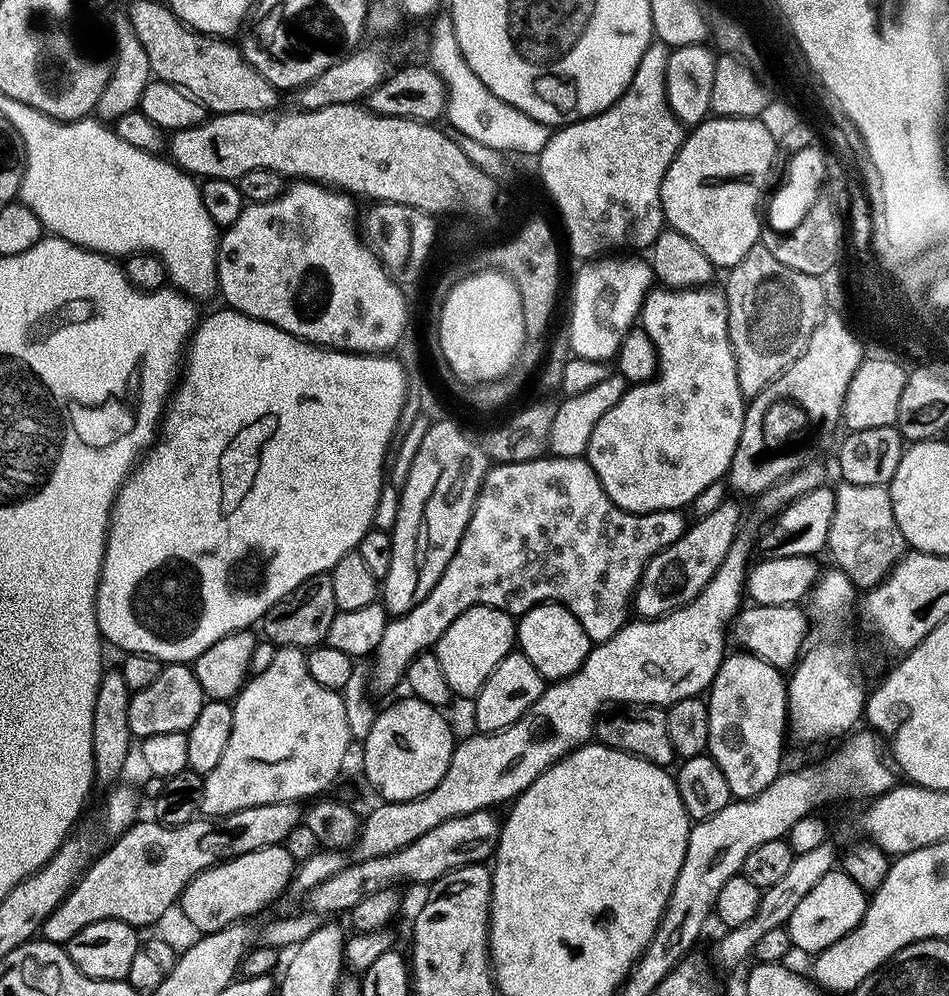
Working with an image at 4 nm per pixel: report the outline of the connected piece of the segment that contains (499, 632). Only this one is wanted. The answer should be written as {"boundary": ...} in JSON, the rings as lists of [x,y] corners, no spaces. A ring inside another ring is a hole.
{"boundary":[[[476,605],[474,608],[467,608],[460,617],[440,636],[440,641],[434,646],[434,653],[445,674],[445,680],[457,697],[475,697],[481,686],[490,678],[494,666],[506,658],[506,654],[513,651],[516,644],[516,620],[511,612],[503,612],[490,606]]]}

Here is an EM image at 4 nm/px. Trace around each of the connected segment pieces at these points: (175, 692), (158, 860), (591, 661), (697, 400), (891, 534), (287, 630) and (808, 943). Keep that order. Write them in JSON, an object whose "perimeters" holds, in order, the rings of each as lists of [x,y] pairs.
{"perimeters":[[[[165,663],[150,686],[132,693],[128,713],[133,737],[187,732],[190,726],[194,726],[194,718],[198,718],[198,710],[202,710],[205,699],[202,686],[198,686],[198,680],[188,664]]],[[[287,800],[277,804],[263,804],[239,808],[225,816],[197,818],[182,826],[167,828],[165,824],[157,824],[155,819],[141,819],[127,828],[121,836],[115,837],[112,844],[103,849],[100,855],[88,865],[83,876],[72,885],[72,891],[64,901],[46,918],[42,929],[43,939],[51,944],[67,945],[78,930],[86,925],[103,920],[121,920],[133,928],[143,929],[143,924],[152,924],[160,920],[179,901],[184,888],[197,876],[216,864],[225,864],[228,860],[238,858],[242,854],[250,854],[250,850],[262,850],[266,846],[284,844],[287,836],[295,827],[302,824],[302,808],[299,803]]],[[[744,534],[737,535],[736,541],[730,546],[730,550],[726,554],[726,558],[722,562],[722,566],[718,566],[718,570],[714,574],[714,578],[710,578],[710,582],[706,582],[706,586],[700,591],[697,596],[689,604],[683,604],[681,608],[675,608],[672,612],[660,616],[657,620],[646,620],[643,618],[636,618],[632,621],[625,623],[624,627],[618,629],[609,640],[599,641],[593,647],[592,651],[588,653],[586,662],[582,662],[582,666],[574,674],[570,674],[564,680],[558,680],[549,683],[545,687],[543,694],[538,698],[538,702],[534,702],[534,706],[530,706],[530,710],[522,718],[518,718],[518,722],[514,722],[509,728],[504,728],[500,732],[481,732],[477,731],[476,736],[468,736],[464,741],[457,743],[452,750],[452,757],[450,758],[450,766],[446,766],[446,774],[442,774],[442,782],[438,782],[438,786],[434,786],[434,790],[430,790],[426,794],[422,794],[413,800],[390,800],[387,802],[377,803],[377,808],[369,814],[368,817],[364,816],[362,820],[362,827],[359,831],[358,843],[355,845],[357,857],[365,858],[369,856],[389,855],[391,852],[399,852],[401,848],[410,846],[416,839],[426,834],[428,830],[434,829],[439,823],[446,822],[447,819],[458,818],[459,815],[474,814],[475,811],[482,811],[484,809],[495,809],[495,804],[507,805],[513,798],[520,796],[522,793],[538,779],[542,773],[551,764],[557,764],[559,760],[563,760],[568,753],[572,752],[575,748],[582,748],[585,744],[593,739],[594,729],[598,717],[601,715],[603,704],[616,704],[612,706],[639,706],[641,704],[654,704],[657,706],[667,706],[678,702],[682,698],[690,698],[691,696],[700,696],[707,693],[708,689],[712,686],[712,679],[716,676],[718,666],[723,662],[726,655],[724,649],[724,636],[726,640],[726,627],[731,625],[735,615],[742,607],[742,597],[746,592],[746,581],[748,579],[748,569],[750,567],[750,559],[748,555],[752,552],[752,548],[748,545],[748,540]]],[[[656,286],[644,297],[638,324],[656,348],[658,371],[651,380],[644,383],[633,383],[628,391],[622,394],[619,402],[614,406],[610,406],[610,410],[606,410],[606,414],[602,414],[602,418],[598,418],[598,426],[594,426],[594,434],[590,434],[590,442],[586,453],[588,465],[594,470],[594,474],[598,474],[608,497],[624,512],[647,514],[683,509],[685,506],[691,505],[692,500],[698,498],[698,494],[702,494],[702,490],[706,490],[706,486],[710,486],[710,482],[725,479],[728,468],[732,465],[734,450],[738,446],[738,438],[742,434],[746,397],[738,386],[738,370],[734,362],[732,347],[728,341],[728,304],[724,300],[723,291],[719,287],[712,287],[665,288]]],[[[841,483],[839,487],[835,489],[827,555],[832,555],[831,563],[845,572],[857,589],[874,588],[906,555],[904,535],[894,518],[891,491],[883,484],[858,486]]],[[[320,572],[290,590],[290,594],[286,594],[265,616],[260,617],[258,632],[265,641],[275,646],[311,650],[327,641],[330,622],[334,622],[337,611],[331,575]]],[[[829,870],[818,882],[818,886],[814,886],[814,890],[810,890],[810,894],[798,902],[794,914],[790,914],[786,927],[793,949],[801,948],[804,952],[815,954],[826,950],[826,946],[834,946],[834,942],[860,925],[868,909],[868,902],[869,897],[860,889],[858,882],[854,882],[854,878],[842,870]]]]}

